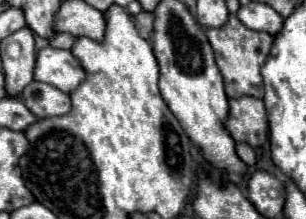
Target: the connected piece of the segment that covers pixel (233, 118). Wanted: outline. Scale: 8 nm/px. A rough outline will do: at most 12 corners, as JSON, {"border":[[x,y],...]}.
{"border":[[228,99],[234,141],[260,147],[268,119],[262,99]]}

